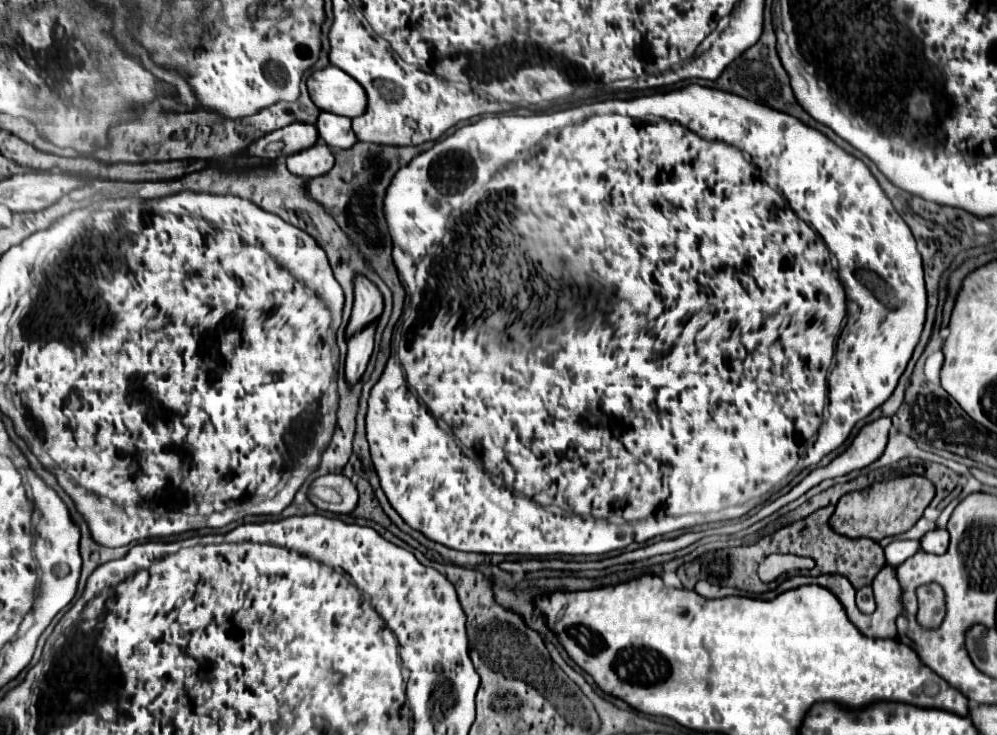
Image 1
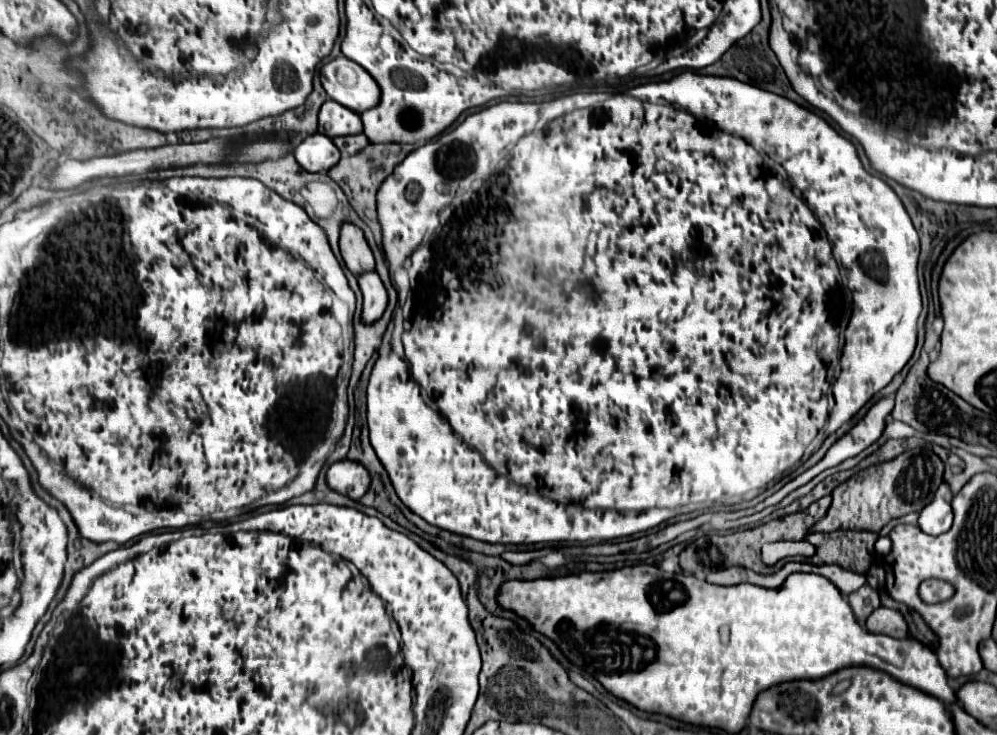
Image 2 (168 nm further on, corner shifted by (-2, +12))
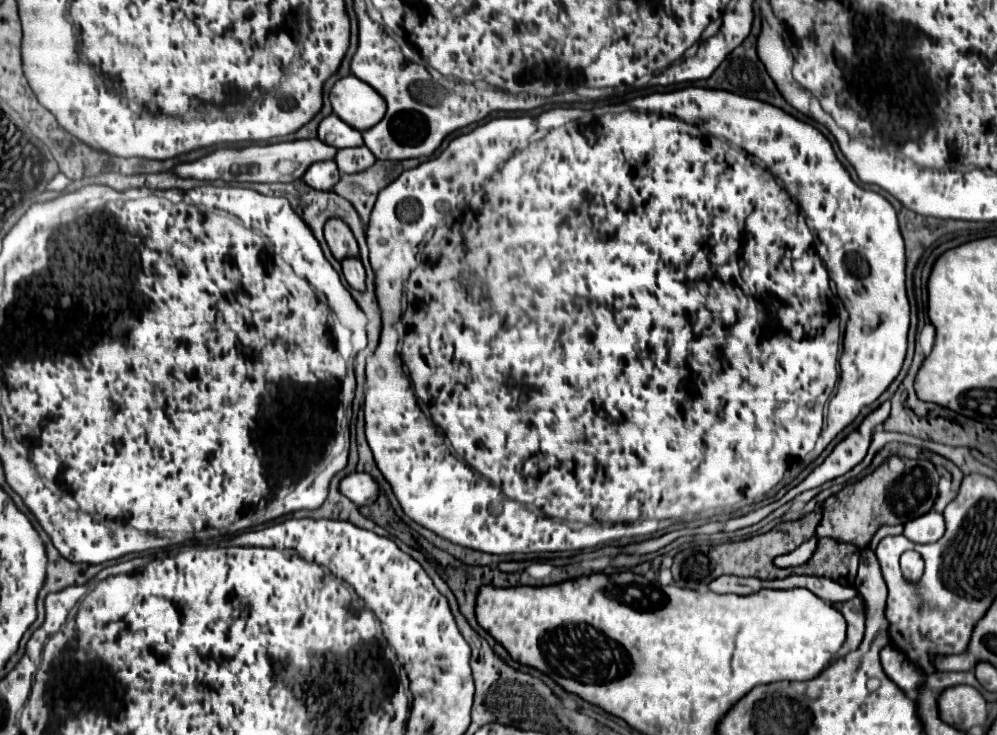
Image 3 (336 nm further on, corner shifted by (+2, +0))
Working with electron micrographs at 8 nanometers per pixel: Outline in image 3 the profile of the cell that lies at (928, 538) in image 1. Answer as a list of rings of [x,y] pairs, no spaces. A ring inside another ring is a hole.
[[[930,510],[928,514],[904,524],[904,532],[902,534],[910,542],[916,542],[916,544],[936,542],[944,534],[944,518],[942,518],[942,514]]]

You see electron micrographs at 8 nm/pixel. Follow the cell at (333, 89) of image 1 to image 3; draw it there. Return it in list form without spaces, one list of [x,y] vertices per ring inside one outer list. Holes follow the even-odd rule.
[[[352,74],[340,78],[334,84],[330,92],[330,102],[334,114],[338,114],[346,124],[360,132],[372,128],[386,114],[384,98]]]

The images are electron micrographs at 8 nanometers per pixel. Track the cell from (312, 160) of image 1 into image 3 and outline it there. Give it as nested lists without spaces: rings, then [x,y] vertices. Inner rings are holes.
[[[334,160],[316,162],[316,164],[312,164],[312,166],[306,170],[306,174],[304,174],[302,180],[304,180],[308,186],[312,186],[314,190],[324,190],[324,192],[328,192],[328,190],[332,190],[332,188],[338,184],[340,172],[338,172],[338,166],[336,166]]]

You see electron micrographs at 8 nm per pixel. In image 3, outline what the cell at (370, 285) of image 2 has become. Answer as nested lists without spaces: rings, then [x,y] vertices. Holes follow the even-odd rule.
[[[352,256],[352,258],[344,258],[342,260],[342,272],[348,280],[348,284],[356,290],[364,290],[364,280],[366,280],[366,272],[364,272],[364,266],[360,262],[358,256]]]

